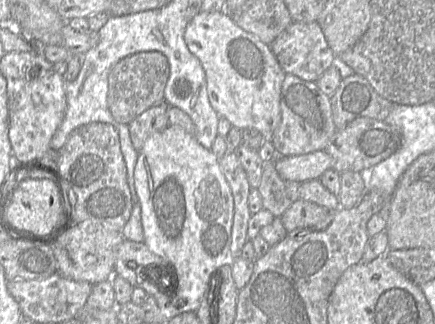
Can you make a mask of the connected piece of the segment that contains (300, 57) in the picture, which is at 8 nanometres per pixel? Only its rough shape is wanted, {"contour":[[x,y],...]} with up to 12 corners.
{"contour":[[292,22],[270,45],[286,73],[316,81],[336,56],[318,23]]}

